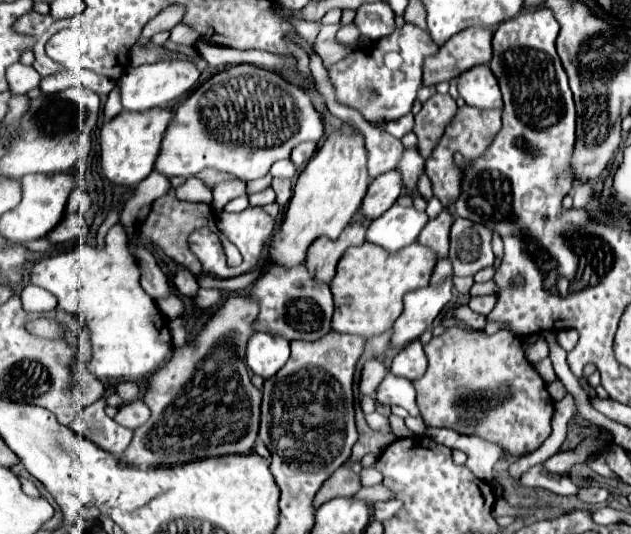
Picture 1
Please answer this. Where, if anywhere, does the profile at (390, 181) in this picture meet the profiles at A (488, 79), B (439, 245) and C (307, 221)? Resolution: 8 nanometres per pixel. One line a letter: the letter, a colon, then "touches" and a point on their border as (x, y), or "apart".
A: apart
B: apart
C: touches (363, 198)

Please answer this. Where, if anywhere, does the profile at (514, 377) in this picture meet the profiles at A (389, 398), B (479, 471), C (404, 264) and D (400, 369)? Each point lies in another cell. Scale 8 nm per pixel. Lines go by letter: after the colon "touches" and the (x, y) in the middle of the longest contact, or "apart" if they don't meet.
A: touches (415, 398)
B: touches (470, 434)
C: apart
D: touches (427, 364)

